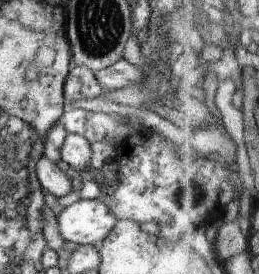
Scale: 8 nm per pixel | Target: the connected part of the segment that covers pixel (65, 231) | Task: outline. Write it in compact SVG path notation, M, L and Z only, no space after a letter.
M80 199L64 208L56 219L59 233L70 247L101 244L118 222L100 199Z

